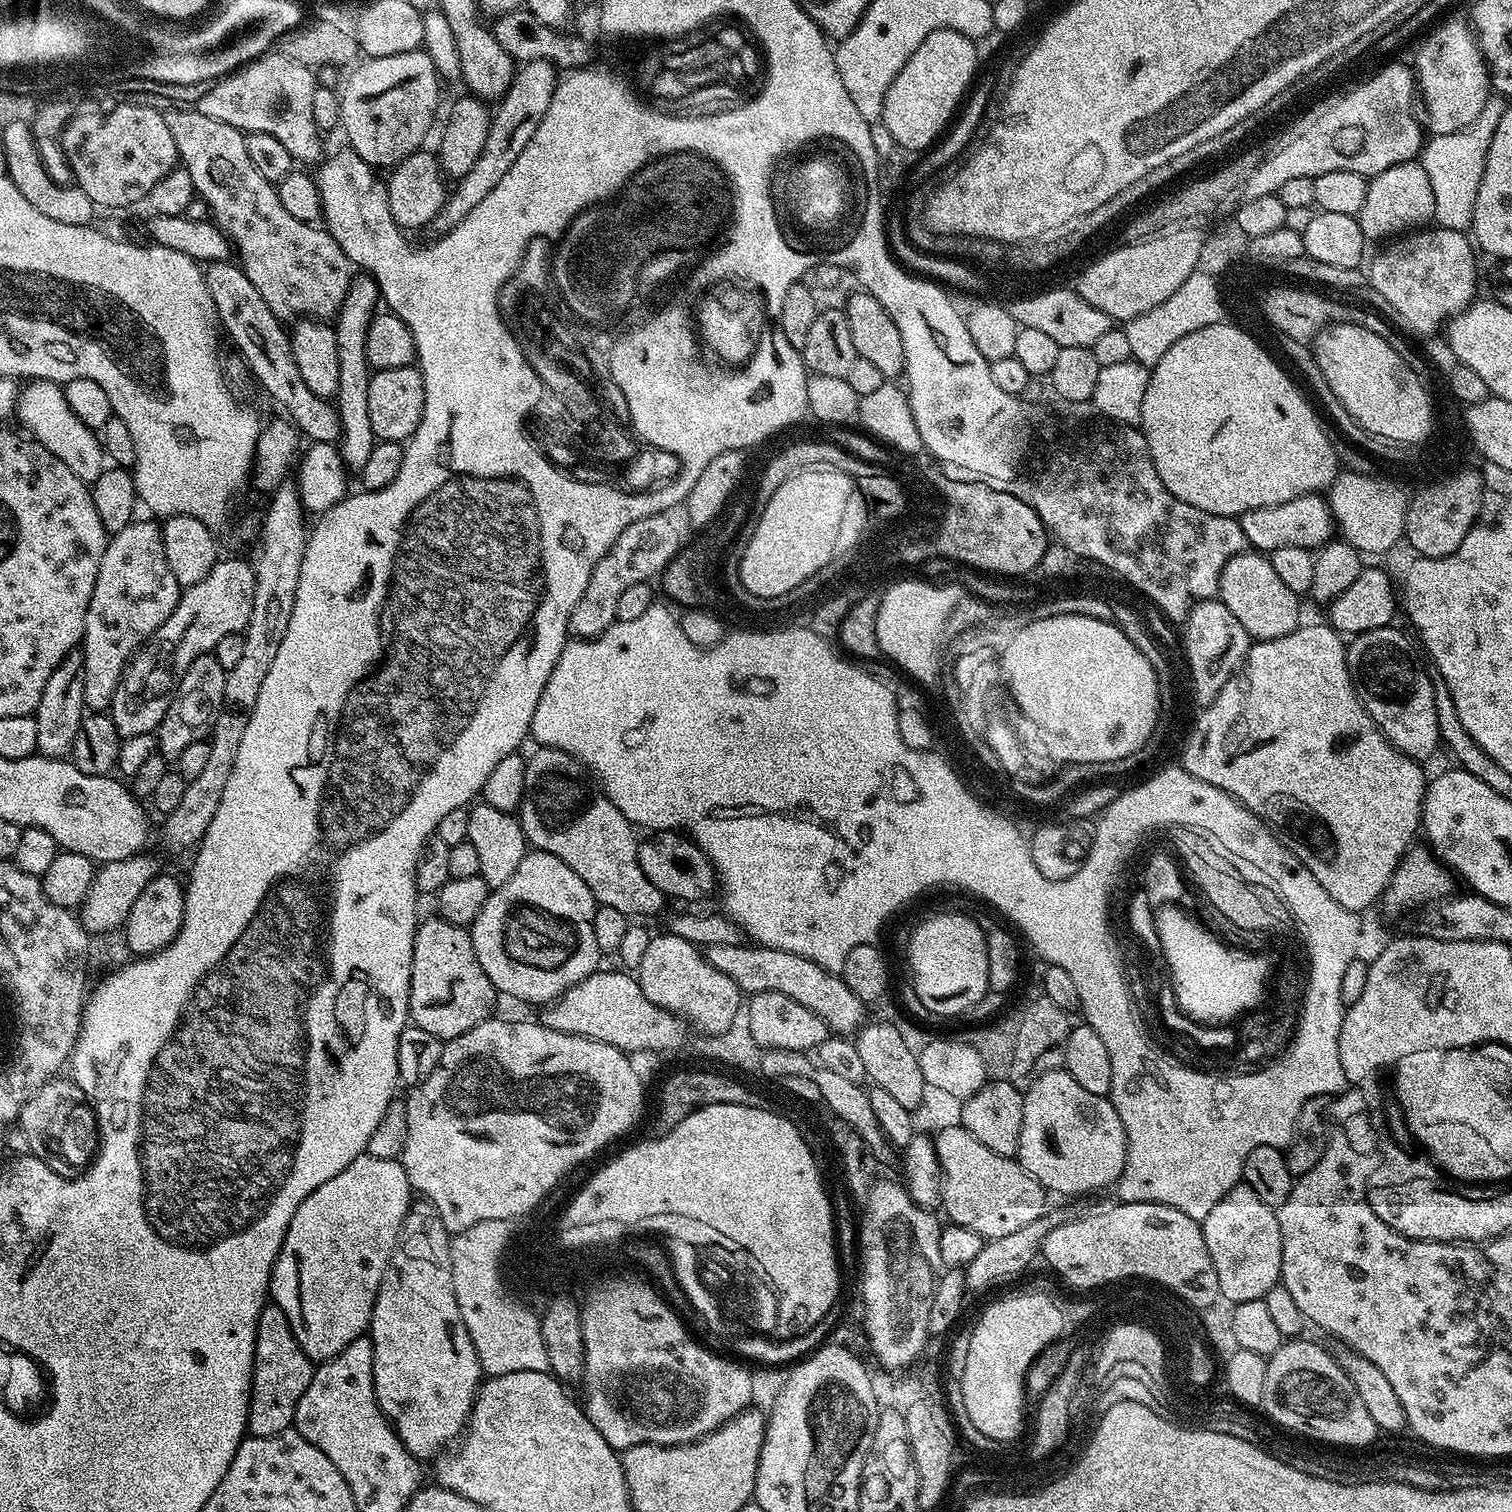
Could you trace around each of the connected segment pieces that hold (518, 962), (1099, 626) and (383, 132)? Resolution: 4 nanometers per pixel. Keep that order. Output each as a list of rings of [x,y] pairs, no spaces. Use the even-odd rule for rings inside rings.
[[[535,850],[525,852],[522,862],[518,862],[518,870],[514,870],[512,877],[507,882],[502,882],[502,886],[489,891],[487,902],[477,914],[476,921],[470,925],[474,954],[478,954],[478,962],[482,966],[482,970],[486,970],[486,974],[493,986],[496,987],[497,993],[504,995],[505,992],[506,995],[513,996],[516,1000],[525,1000],[528,1004],[547,1006],[566,990],[570,990],[578,982],[582,982],[597,971],[601,967],[600,960],[602,960],[602,954],[598,950],[598,942],[594,938],[594,914],[597,907],[596,900],[592,896],[592,891],[586,886],[586,882],[582,882],[582,878],[578,878],[578,874],[574,874],[574,870],[570,870],[570,866],[566,866],[566,862],[554,858],[554,854],[549,852],[537,852]]]
[[[1058,616],[1058,617],[1048,617],[1042,618],[1041,620],[1034,621],[1032,624],[1025,624],[1023,627],[1017,627],[1015,631],[1008,636],[1008,645],[1004,648],[1004,653],[1000,656],[1000,672],[999,675],[1002,677],[1004,675],[1004,680],[1008,683],[1008,688],[1012,691],[1012,700],[1011,703],[1015,705],[1015,707],[1021,708],[1023,712],[1028,712],[1028,717],[1032,720],[1036,720],[1036,728],[1040,728],[1042,730],[1042,735],[1045,736],[1046,739],[1050,742],[1050,751],[1052,756],[1057,756],[1058,764],[1060,766],[1077,766],[1076,764],[1104,764],[1103,766],[1112,766],[1117,763],[1120,758],[1126,758],[1127,755],[1134,755],[1136,751],[1143,749],[1145,745],[1147,745],[1148,739],[1151,738],[1152,732],[1156,728],[1157,720],[1160,717],[1160,694],[1159,694],[1159,684],[1158,678],[1155,677],[1155,672],[1152,666],[1150,666],[1150,662],[1147,661],[1146,657],[1143,656],[1142,651],[1138,650],[1138,647],[1134,646],[1131,642],[1130,638],[1123,633],[1123,630],[1118,628],[1116,624],[1109,622],[1107,620],[1101,620],[1096,617],[1090,616]]]
[[[417,50],[415,52],[407,52],[406,54],[390,54],[389,56],[373,56],[363,61],[365,64],[357,63],[351,69],[352,73],[348,76],[348,81],[342,87],[342,95],[340,97],[340,122],[342,125],[342,132],[348,135],[348,144],[353,153],[359,156],[361,161],[367,165],[371,165],[373,169],[383,170],[391,169],[397,164],[401,164],[409,154],[417,151],[421,147],[420,144],[428,136],[428,131],[432,128],[432,119],[436,116],[436,107],[440,104],[440,86],[442,87],[442,80],[437,75],[434,62],[429,58],[428,53],[424,50]]]

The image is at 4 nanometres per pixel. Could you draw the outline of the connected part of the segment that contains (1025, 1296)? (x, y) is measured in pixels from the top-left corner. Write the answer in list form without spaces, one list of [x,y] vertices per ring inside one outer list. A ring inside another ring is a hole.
[[[1045,1291],[1016,1292],[1013,1296],[1004,1296],[984,1308],[984,1313],[970,1328],[970,1348],[966,1357],[966,1368],[961,1378],[962,1395],[965,1399],[966,1411],[970,1420],[987,1441],[1002,1440],[1011,1442],[1012,1434],[1017,1432],[1020,1424],[1020,1401],[1025,1392],[1025,1376],[1027,1368],[1047,1344],[1059,1339],[1056,1335],[1060,1328],[1060,1315],[1056,1308],[1045,1299]]]

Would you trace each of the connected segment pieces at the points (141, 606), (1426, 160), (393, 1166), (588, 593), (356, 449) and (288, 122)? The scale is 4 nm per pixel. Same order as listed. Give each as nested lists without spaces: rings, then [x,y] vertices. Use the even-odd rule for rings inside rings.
[[[136,518],[121,532],[111,533],[102,554],[94,594],[86,610],[82,641],[85,709],[94,712],[111,709],[124,665],[156,633],[158,626],[170,618],[180,601],[182,589],[174,574],[170,574],[160,529],[159,523]]]
[[[1489,98],[1478,118],[1454,134],[1438,134],[1425,143],[1418,163],[1424,168],[1434,194],[1434,220],[1439,227],[1467,233],[1472,226],[1474,198],[1478,198],[1478,186],[1482,182],[1482,170],[1486,170],[1486,154],[1490,150],[1490,138],[1498,130],[1506,104],[1503,99]]]
[[[365,1154],[350,1162],[342,1174],[334,1174],[330,1182],[322,1182],[322,1186],[294,1210],[282,1250],[272,1267],[270,1300],[286,1314],[286,1322],[290,1322],[294,1338],[298,1338],[298,1346],[302,1346],[313,1362],[323,1362],[342,1354],[350,1342],[369,1331],[384,1271],[413,1200],[412,1187],[399,1160]]]
[[[660,513],[631,523],[614,546],[595,564],[583,597],[568,619],[569,633],[577,639],[595,639],[615,623],[619,596],[627,587],[647,583],[661,574],[680,551],[680,534],[668,516]]]
[[[367,274],[353,275],[352,284],[339,312],[334,317],[334,327],[338,338],[338,390],[334,397],[336,413],[340,416],[340,439],[338,447],[344,465],[349,473],[358,474],[370,458],[370,450],[376,443],[376,435],[370,426],[370,405],[367,404],[368,378],[370,367],[366,354],[367,330],[371,325],[376,303],[381,303],[380,288]]]
[[[282,52],[274,53],[265,53],[220,78],[211,87],[212,94],[201,93],[194,107],[205,116],[226,122],[245,134],[270,134],[284,144],[293,161],[315,165],[324,156],[321,142],[316,140],[320,132],[311,109],[314,90],[318,86],[315,73],[286,58]]]

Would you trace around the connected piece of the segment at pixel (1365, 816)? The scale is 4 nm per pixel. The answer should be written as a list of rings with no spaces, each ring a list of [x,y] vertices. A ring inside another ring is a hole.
[[[1324,622],[1307,624],[1295,628],[1282,638],[1262,640],[1249,647],[1244,663],[1238,671],[1230,677],[1226,686],[1222,686],[1212,703],[1203,709],[1204,713],[1195,717],[1192,742],[1188,747],[1188,755],[1182,759],[1182,766],[1190,774],[1194,774],[1194,778],[1202,778],[1202,782],[1218,786],[1218,790],[1230,794],[1238,803],[1256,813],[1283,840],[1284,845],[1298,858],[1298,862],[1302,862],[1302,866],[1306,866],[1306,870],[1310,870],[1314,878],[1318,878],[1322,890],[1326,890],[1326,894],[1330,894],[1330,898],[1334,898],[1338,906],[1346,906],[1346,910],[1360,914],[1363,913],[1363,908],[1370,907],[1375,900],[1377,903],[1383,897],[1404,853],[1413,847],[1415,840],[1412,839],[1421,831],[1426,775],[1424,776],[1423,770],[1420,769],[1423,768],[1421,761],[1412,760],[1398,751],[1377,728],[1372,715],[1365,710],[1360,695],[1356,693],[1356,686],[1352,683],[1346,644],[1341,633]]]

